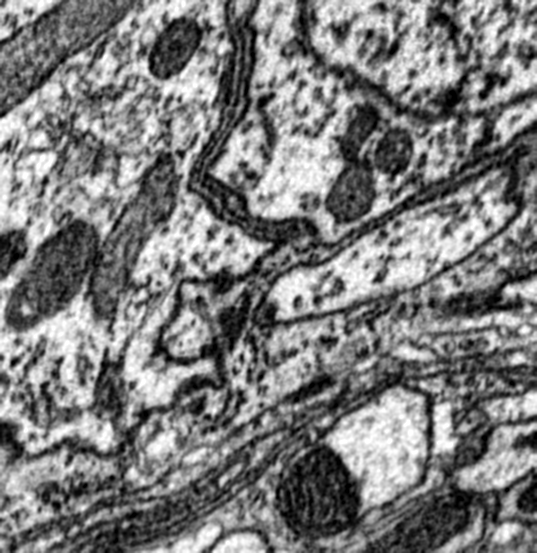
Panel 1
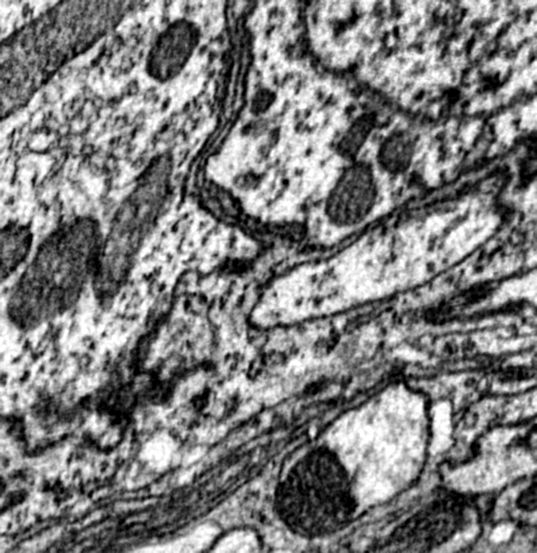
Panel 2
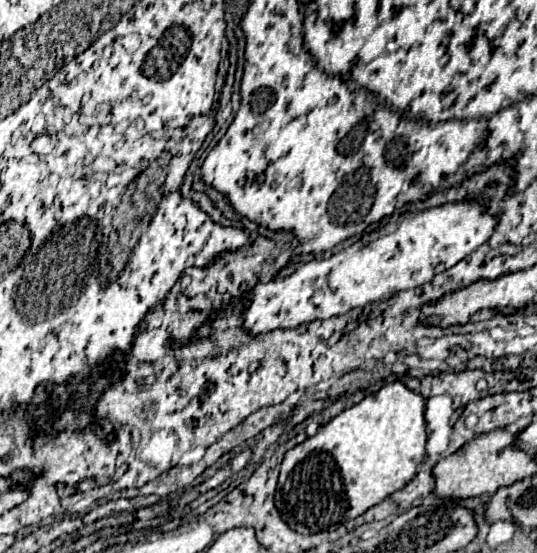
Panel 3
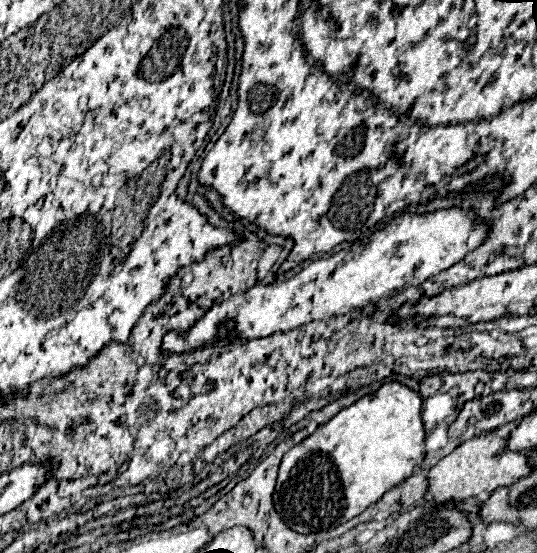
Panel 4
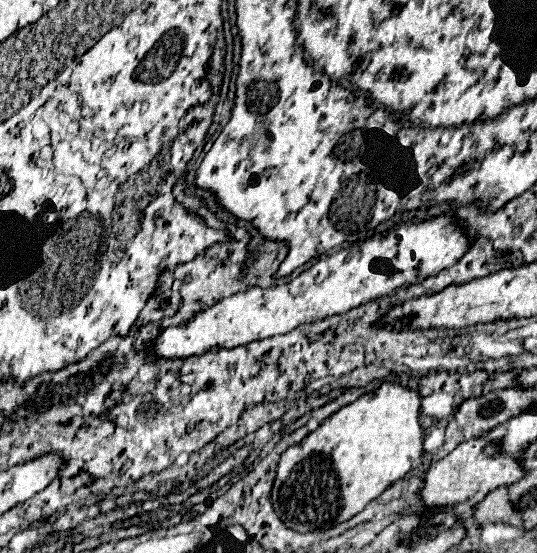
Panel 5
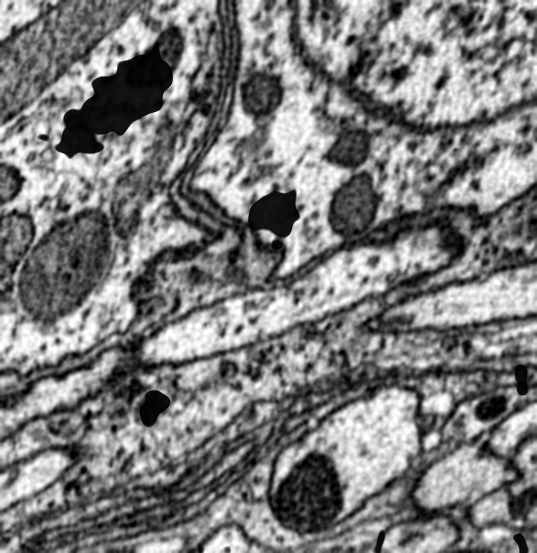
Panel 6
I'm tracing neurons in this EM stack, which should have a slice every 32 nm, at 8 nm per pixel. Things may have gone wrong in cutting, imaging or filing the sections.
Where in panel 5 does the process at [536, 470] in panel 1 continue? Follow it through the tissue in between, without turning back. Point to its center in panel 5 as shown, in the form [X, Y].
[475, 467]

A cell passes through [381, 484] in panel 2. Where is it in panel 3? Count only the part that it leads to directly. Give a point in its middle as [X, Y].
[368, 453]

